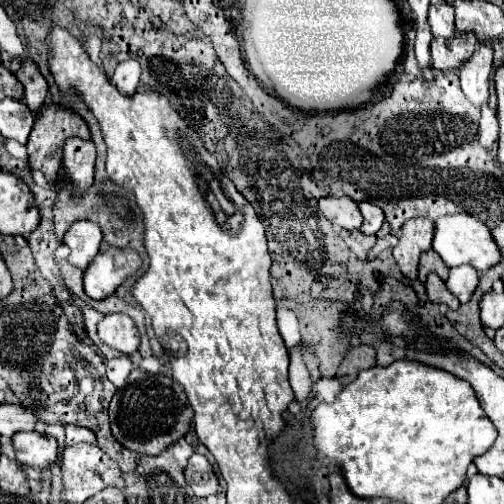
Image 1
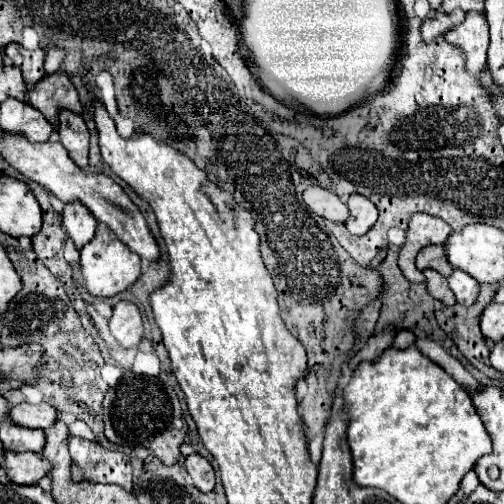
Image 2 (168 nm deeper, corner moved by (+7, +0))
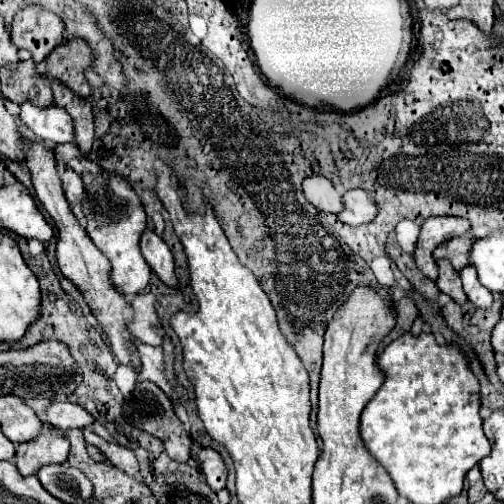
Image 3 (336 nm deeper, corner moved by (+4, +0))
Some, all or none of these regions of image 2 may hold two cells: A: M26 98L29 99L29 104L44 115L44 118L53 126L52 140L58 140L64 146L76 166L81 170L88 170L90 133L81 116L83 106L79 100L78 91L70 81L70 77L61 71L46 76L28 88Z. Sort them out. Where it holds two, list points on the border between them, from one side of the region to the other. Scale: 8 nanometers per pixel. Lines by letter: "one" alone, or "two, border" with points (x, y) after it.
A: two, border (80, 115), (69, 110), (61, 110), (58, 113), (56, 132), (58, 139)

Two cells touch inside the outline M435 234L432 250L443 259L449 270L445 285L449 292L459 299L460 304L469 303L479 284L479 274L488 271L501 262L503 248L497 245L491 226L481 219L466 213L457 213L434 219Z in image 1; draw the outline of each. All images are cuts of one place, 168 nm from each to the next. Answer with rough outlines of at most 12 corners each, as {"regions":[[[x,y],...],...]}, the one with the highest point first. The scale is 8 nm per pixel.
{"regions":[[[466,213],[434,219],[448,268],[501,262],[491,226]],[[469,265],[452,267],[445,285],[469,303],[479,272]]]}

